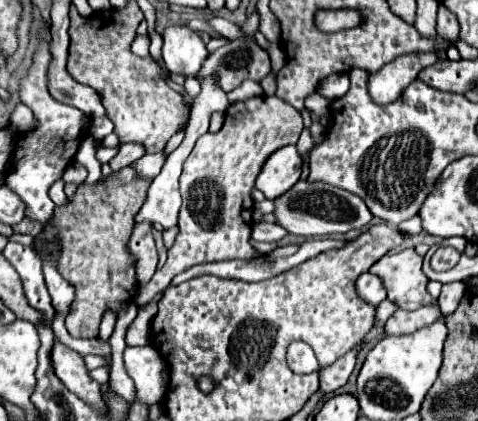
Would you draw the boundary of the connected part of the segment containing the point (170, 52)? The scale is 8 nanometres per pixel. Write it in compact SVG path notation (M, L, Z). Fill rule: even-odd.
M186 25L168 27L162 35L162 57L168 71L182 73L186 77L200 71L204 59L208 57L202 37Z

